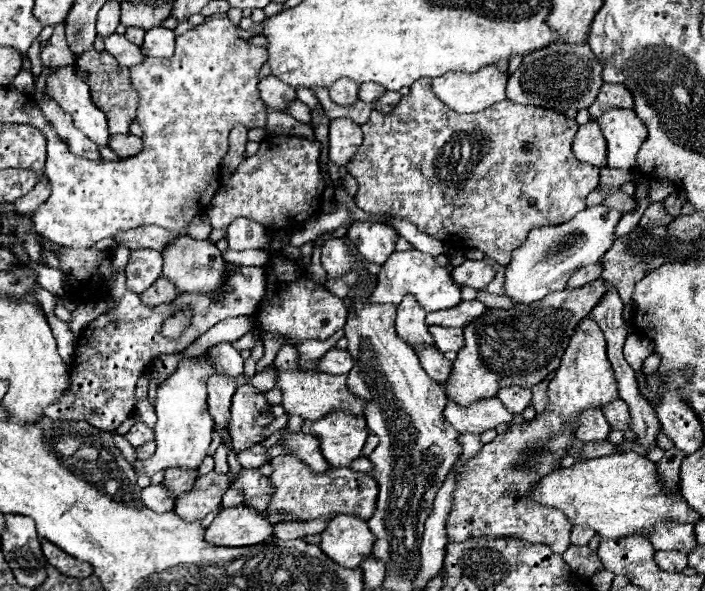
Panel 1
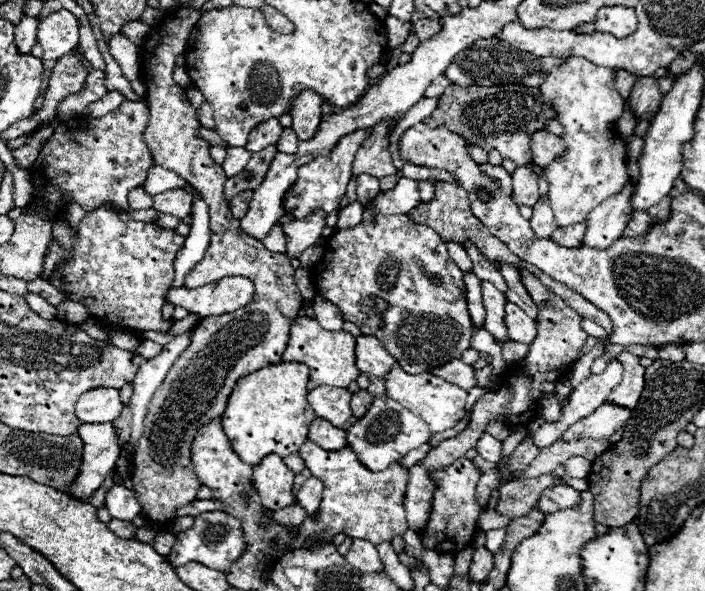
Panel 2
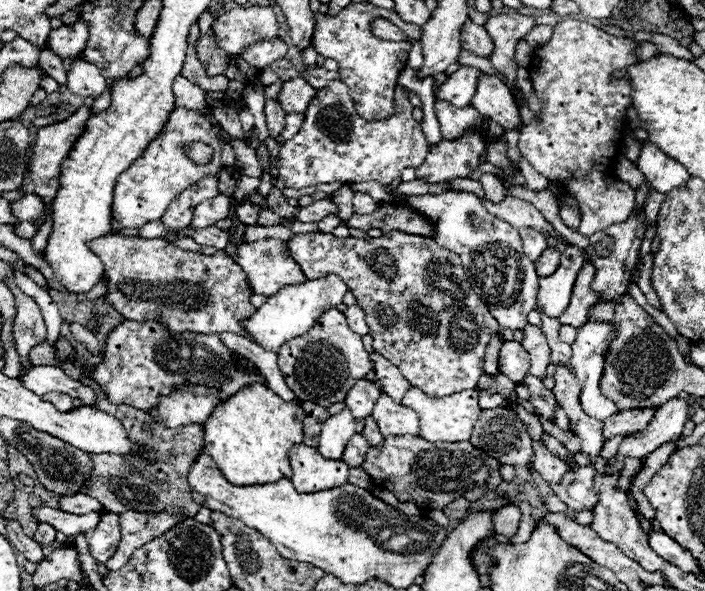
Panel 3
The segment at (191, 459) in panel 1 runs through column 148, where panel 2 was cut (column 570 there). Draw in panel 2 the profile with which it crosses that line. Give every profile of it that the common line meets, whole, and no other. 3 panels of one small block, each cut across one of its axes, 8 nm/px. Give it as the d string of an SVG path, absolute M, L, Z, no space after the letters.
M572 456L570 460L564 462L564 468L572 478L584 478L590 472L590 462L582 456Z

